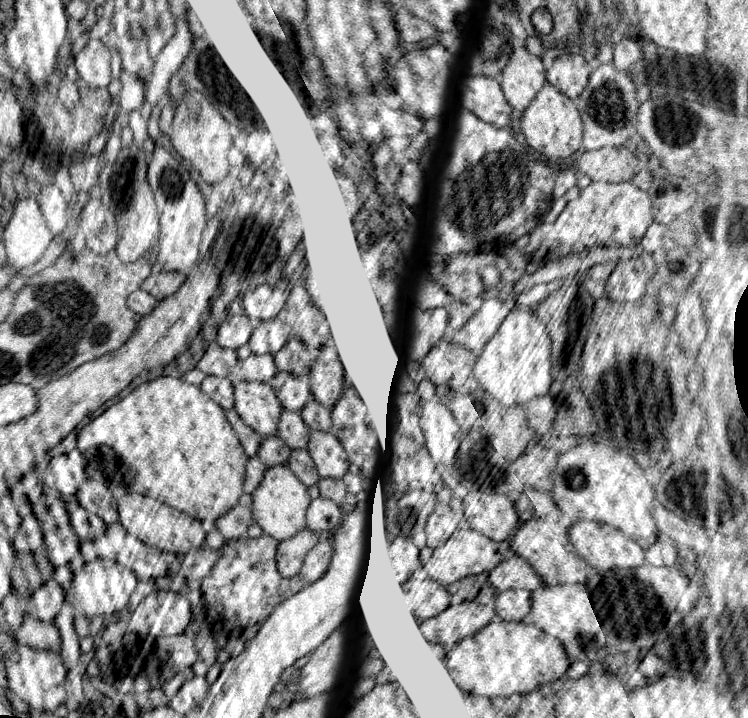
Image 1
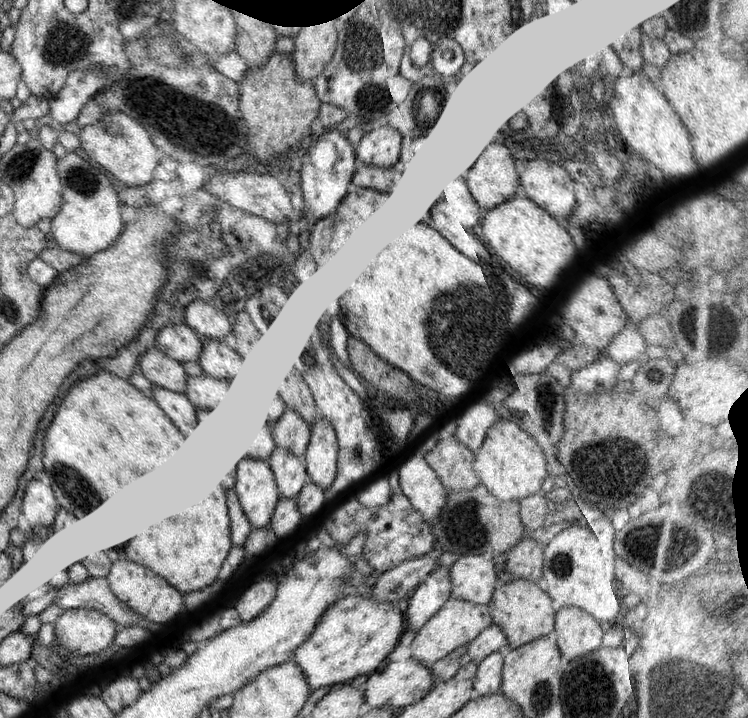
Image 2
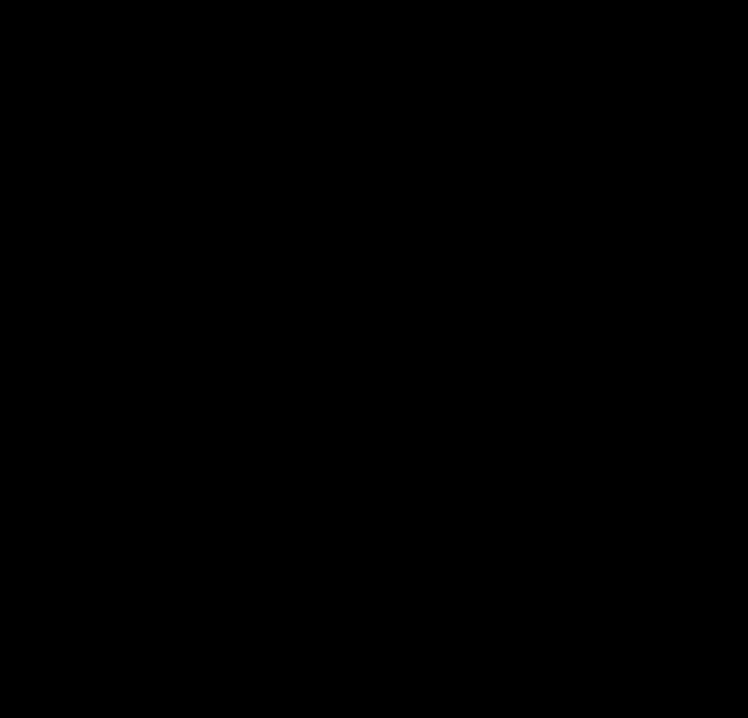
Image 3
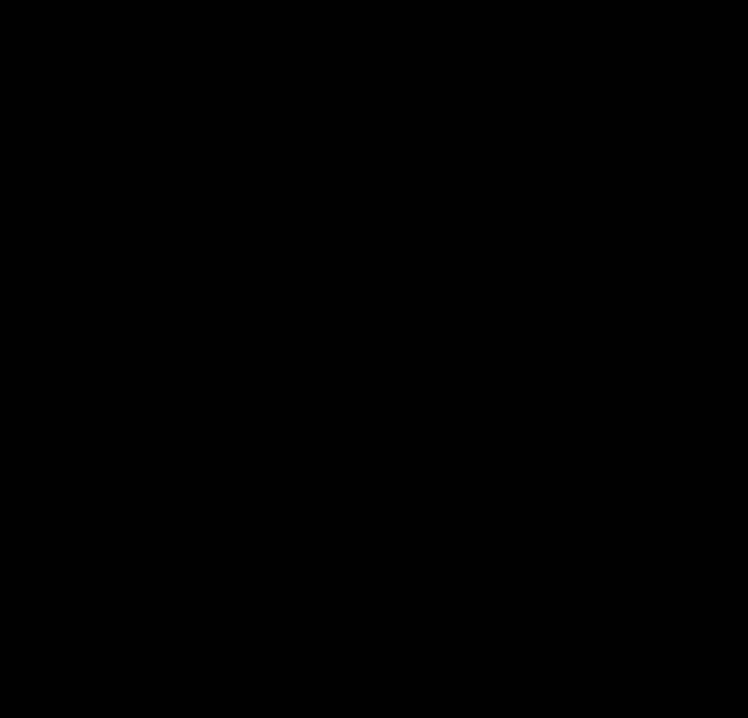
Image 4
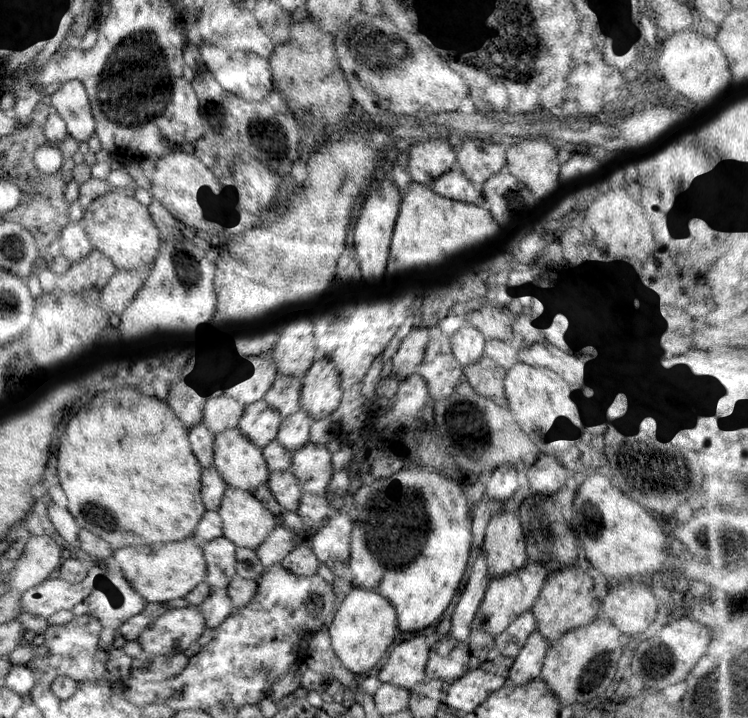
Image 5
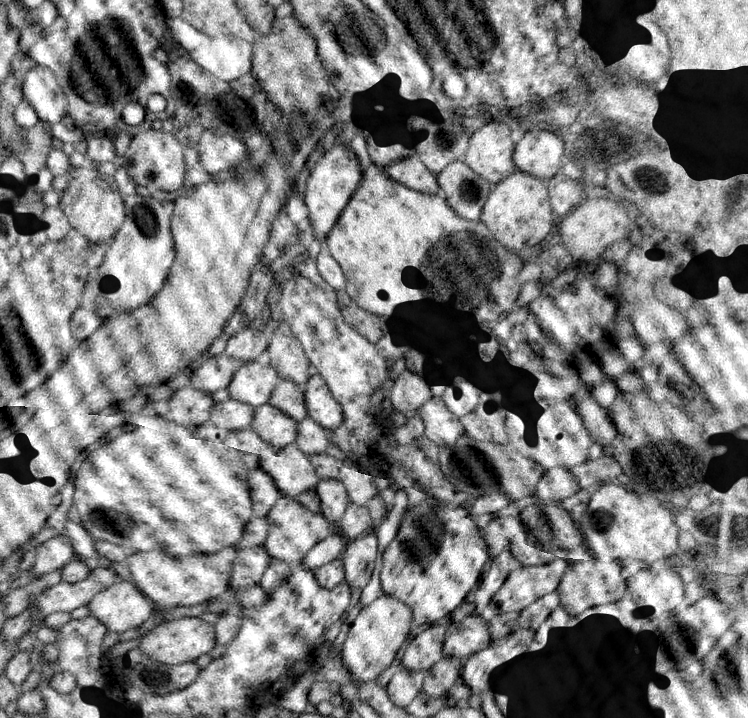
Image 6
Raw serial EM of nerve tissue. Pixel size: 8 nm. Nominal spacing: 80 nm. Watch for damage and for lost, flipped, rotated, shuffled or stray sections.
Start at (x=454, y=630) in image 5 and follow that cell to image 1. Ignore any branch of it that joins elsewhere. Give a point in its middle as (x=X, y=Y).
(x=447, y=517)

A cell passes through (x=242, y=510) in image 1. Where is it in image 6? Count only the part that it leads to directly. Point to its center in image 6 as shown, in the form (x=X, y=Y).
(x=252, y=562)

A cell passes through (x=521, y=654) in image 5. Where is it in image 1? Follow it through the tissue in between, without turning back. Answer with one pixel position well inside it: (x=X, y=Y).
(x=511, y=606)

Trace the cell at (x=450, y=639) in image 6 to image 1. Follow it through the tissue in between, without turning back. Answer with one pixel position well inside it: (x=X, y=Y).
(x=420, y=599)

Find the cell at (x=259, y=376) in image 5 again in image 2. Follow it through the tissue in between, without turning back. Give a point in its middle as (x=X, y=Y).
(x=223, y=359)

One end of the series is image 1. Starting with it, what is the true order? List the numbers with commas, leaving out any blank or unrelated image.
1, 2, 6, 5

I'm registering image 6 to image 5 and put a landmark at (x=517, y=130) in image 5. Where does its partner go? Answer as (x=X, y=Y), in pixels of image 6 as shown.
(x=475, y=119)

